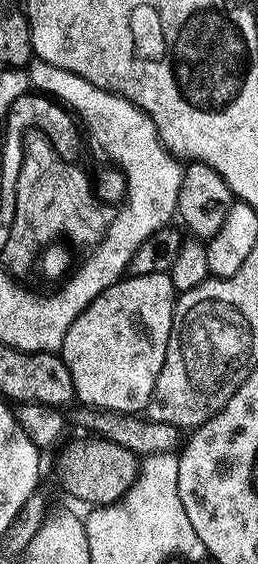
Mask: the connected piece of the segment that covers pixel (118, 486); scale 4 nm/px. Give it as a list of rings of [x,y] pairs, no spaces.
[[[81,438],[85,439],[73,439],[69,444],[66,442],[56,452],[58,453],[57,479],[61,482],[62,489],[71,498],[78,499],[81,503],[89,503],[88,505],[106,507],[117,503],[129,492],[131,485],[137,479],[138,456],[123,449],[123,445],[115,445],[106,439]]]

